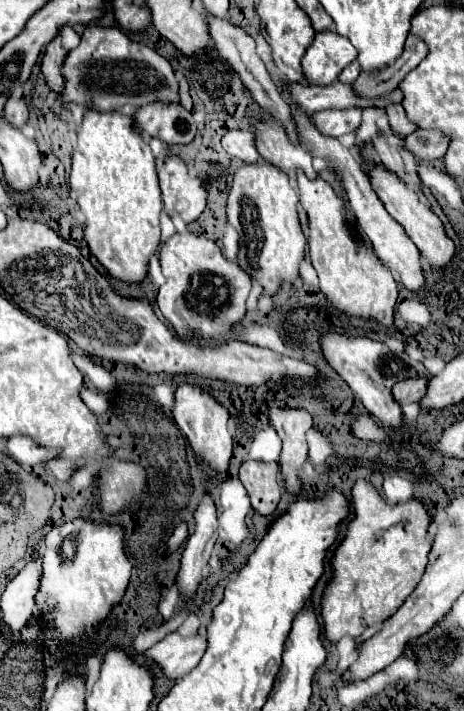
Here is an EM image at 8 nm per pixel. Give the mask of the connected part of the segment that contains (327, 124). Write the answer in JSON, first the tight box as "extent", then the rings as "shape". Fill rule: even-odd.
{"extent":[310,109,360,137],"shape":[[[328,109],[310,115],[312,125],[328,137],[340,137],[344,133],[354,133],[360,125],[360,109]]]}

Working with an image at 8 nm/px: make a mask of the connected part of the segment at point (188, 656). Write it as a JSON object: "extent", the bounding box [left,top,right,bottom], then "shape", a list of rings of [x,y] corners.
{"extent":[144,633,206,681],"shape":[[[168,633],[162,641],[150,647],[144,657],[158,665],[166,679],[176,681],[192,671],[206,651],[206,637],[202,633],[194,637],[180,637],[178,633]]]}

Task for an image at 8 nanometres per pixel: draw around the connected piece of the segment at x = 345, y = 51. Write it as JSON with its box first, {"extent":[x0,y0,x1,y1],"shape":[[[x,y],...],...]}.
{"extent":[302,31,356,85],"shape":[[[334,31],[316,33],[312,45],[302,57],[304,81],[308,85],[332,85],[340,71],[356,59],[356,49]]]}

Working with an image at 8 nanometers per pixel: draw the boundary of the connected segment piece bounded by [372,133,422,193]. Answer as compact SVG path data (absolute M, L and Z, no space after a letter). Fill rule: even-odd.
M378 133L378 137L374 137L372 145L374 145L382 165L386 165L388 171L392 171L400 181L404 181L406 187L410 187L418 193L422 191L422 181L418 177L418 163L414 157L410 157L412 153L408 153L402 147L390 147L384 133Z

